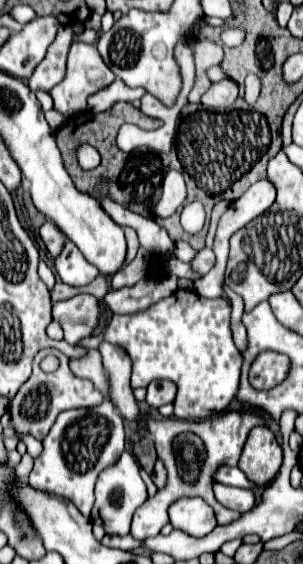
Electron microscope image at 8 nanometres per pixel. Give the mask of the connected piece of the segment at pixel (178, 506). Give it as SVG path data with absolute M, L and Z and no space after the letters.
M182 497L174 501L168 509L168 515L174 529L194 537L204 537L216 527L214 509L200 497Z

